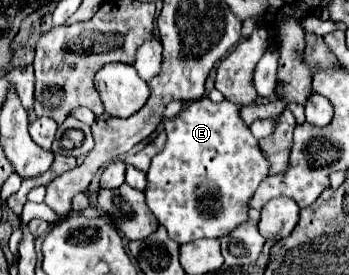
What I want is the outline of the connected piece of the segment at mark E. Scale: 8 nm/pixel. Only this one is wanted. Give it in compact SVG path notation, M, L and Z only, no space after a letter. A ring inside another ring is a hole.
M202 97L198 101L186 103L174 119L164 123L168 141L164 149L152 159L152 165L146 173L146 203L156 215L158 223L166 227L168 235L176 243L190 243L204 237L220 239L240 223L248 221L248 201L258 189L260 181L268 177L270 167L268 159L264 159L264 153L260 151L258 139L242 123L238 109L240 107L230 101L212 103L208 97Z

